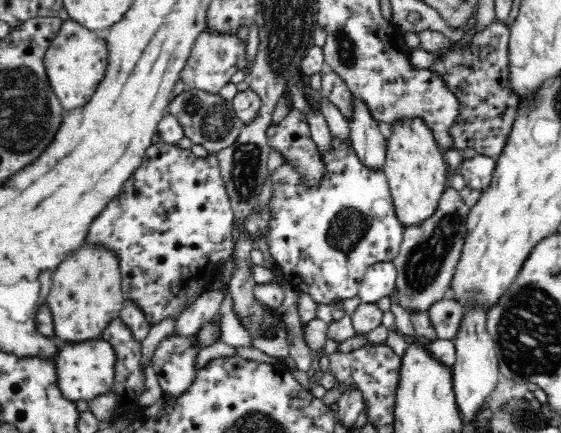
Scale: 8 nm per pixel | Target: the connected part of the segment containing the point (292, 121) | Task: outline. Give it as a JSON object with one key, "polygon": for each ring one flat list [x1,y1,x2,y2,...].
{"polygon":[[291,108,288,114,279,122,279,124,269,123,266,128,267,144,271,150,281,152,284,164,288,164,297,174,302,185,306,188,317,188,323,178,327,176,327,165,323,159,323,152,313,141,309,132,309,122,303,112]]}

